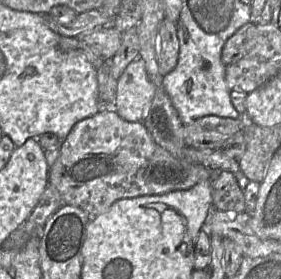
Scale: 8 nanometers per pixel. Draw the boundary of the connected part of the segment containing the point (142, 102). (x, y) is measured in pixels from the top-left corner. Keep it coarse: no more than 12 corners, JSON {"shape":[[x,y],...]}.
{"shape":[[141,58],[117,79],[113,109],[143,121],[155,94]]}

